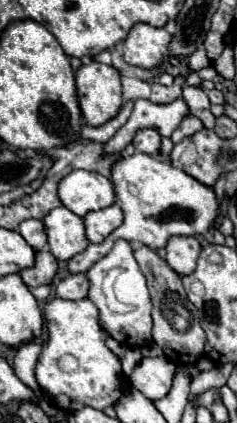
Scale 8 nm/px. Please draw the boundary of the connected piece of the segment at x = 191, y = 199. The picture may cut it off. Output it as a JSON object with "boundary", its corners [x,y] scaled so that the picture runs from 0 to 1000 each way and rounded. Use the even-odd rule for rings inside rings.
{"boundary":[[[565,362],[549,371],[506,371],[498,381],[473,385],[464,395],[464,423],[481,433],[481,456],[489,456],[489,480],[506,485],[506,494],[523,499],[523,527],[481,541],[430,574],[397,579],[380,574],[346,598],[312,603],[287,622],[287,641],[295,645],[338,645],[338,641],[371,641],[371,631],[388,631],[405,617],[422,617],[481,579],[489,565],[532,565],[540,574],[608,574],[616,584],[633,589],[675,589],[675,584],[700,584],[709,565],[726,556],[852,556],[869,551],[903,518],[920,513],[920,475],[911,475],[911,461],[886,442],[861,442],[844,428],[827,428],[819,418],[802,418],[793,409],[726,395],[726,385],[700,385],[700,381],[675,381],[641,366],[616,366],[616,362]]]}

